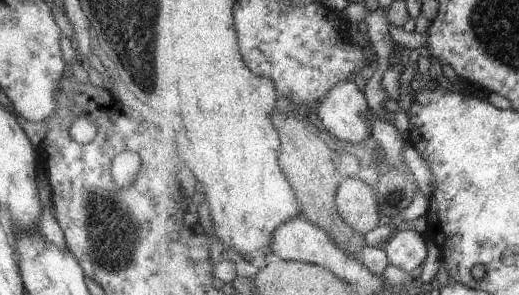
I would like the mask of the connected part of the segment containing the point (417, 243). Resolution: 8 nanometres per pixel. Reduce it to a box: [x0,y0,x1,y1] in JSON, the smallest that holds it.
[384,231,429,273]

